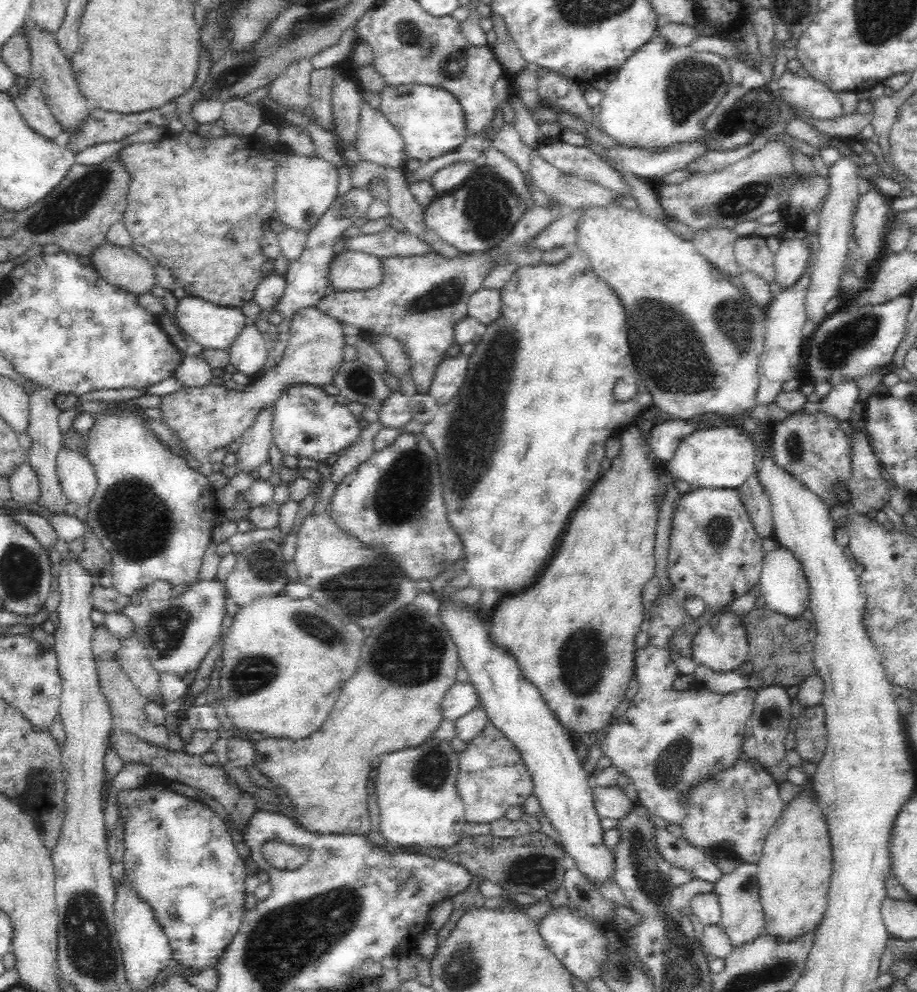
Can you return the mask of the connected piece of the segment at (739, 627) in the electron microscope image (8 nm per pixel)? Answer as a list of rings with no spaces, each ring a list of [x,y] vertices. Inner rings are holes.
[[[724,611],[701,624],[692,641],[691,658],[697,664],[706,666],[706,668],[714,672],[728,672],[738,670],[740,664],[748,661],[748,651],[747,632],[742,624],[741,616],[738,613],[734,613],[734,611]]]

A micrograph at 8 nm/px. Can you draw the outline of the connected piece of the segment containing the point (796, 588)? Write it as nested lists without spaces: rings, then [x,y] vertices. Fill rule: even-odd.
[[[777,545],[776,550],[767,552],[762,561],[759,587],[764,596],[765,606],[774,612],[787,617],[798,618],[809,606],[809,586],[806,575],[803,573],[800,562],[786,548]]]

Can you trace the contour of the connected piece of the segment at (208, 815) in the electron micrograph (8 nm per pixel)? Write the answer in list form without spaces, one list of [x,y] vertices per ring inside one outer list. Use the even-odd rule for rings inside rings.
[[[152,773],[146,778],[144,784],[140,784],[140,786],[133,789],[120,789],[116,791],[116,796],[119,814],[125,818],[123,820],[123,837],[125,840],[123,856],[124,878],[130,880],[134,891],[136,891],[136,895],[142,898],[142,902],[150,905],[150,909],[154,911],[154,917],[158,920],[158,924],[163,928],[170,942],[173,953],[172,961],[178,962],[181,966],[189,968],[189,970],[194,973],[200,973],[202,970],[206,970],[206,968],[212,968],[212,966],[218,962],[218,958],[224,955],[226,946],[229,946],[230,942],[234,939],[242,922],[242,916],[244,916],[246,912],[244,906],[245,897],[247,895],[245,879],[251,871],[250,865],[238,855],[224,820],[222,820],[216,812],[212,811],[208,805],[202,803],[202,801],[193,800],[178,792],[172,791],[172,789],[170,789],[170,779],[166,780],[166,777]]]

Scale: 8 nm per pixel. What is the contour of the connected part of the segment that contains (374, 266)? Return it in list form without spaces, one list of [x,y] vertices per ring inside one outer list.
[[[356,250],[338,253],[329,262],[331,290],[366,290],[381,283],[381,258]]]

